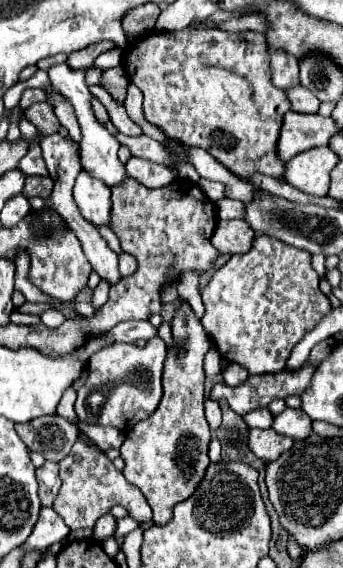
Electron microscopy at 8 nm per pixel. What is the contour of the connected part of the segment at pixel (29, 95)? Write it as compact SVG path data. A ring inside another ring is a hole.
M28 88L28 90L24 90L24 94L22 94L20 108L22 108L22 110L26 110L26 108L28 108L30 104L34 104L34 102L48 102L48 100L50 100L50 92Z

